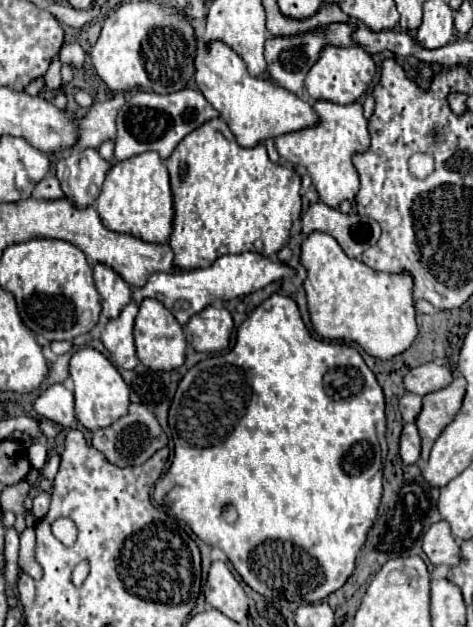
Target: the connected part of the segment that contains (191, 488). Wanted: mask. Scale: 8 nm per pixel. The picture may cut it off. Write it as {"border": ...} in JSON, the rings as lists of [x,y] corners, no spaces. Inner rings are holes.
{"border":[[[270,295],[262,301],[252,315],[244,319],[244,323],[236,331],[234,347],[226,353],[212,355],[200,363],[196,363],[178,383],[176,395],[170,405],[170,431],[174,441],[174,459],[170,463],[168,473],[158,479],[154,487],[152,499],[174,517],[182,519],[204,543],[220,547],[230,559],[232,567],[240,573],[242,581],[250,585],[264,597],[288,599],[296,603],[314,603],[336,589],[340,589],[346,579],[352,575],[356,555],[366,541],[366,533],[370,531],[380,497],[382,497],[382,451],[376,437],[376,423],[384,419],[384,393],[378,385],[374,373],[368,369],[364,359],[356,349],[346,343],[328,343],[324,339],[316,339],[306,329],[300,309],[292,297],[286,295]],[[228,511],[236,511],[236,519],[228,521]]]}

